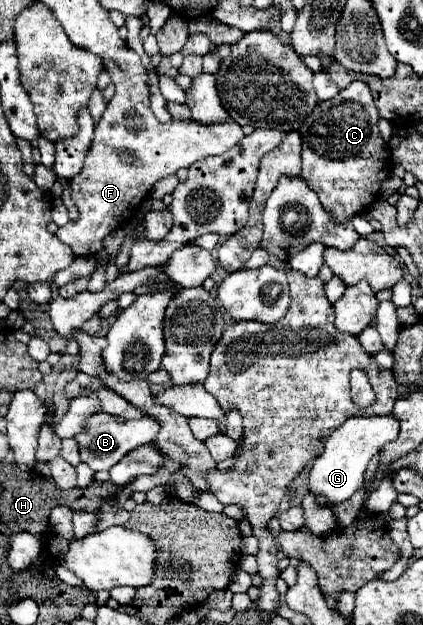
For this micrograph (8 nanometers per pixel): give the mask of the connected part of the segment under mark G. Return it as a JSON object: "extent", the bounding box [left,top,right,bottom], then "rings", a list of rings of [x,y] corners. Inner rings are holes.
{"extent":[309,415,399,507],"rings":[[[391,415],[387,417],[349,417],[325,443],[325,451],[317,457],[309,471],[309,493],[315,497],[327,499],[329,507],[335,507],[357,493],[365,483],[365,471],[369,461],[381,451],[381,447],[397,439],[399,423]]]}

